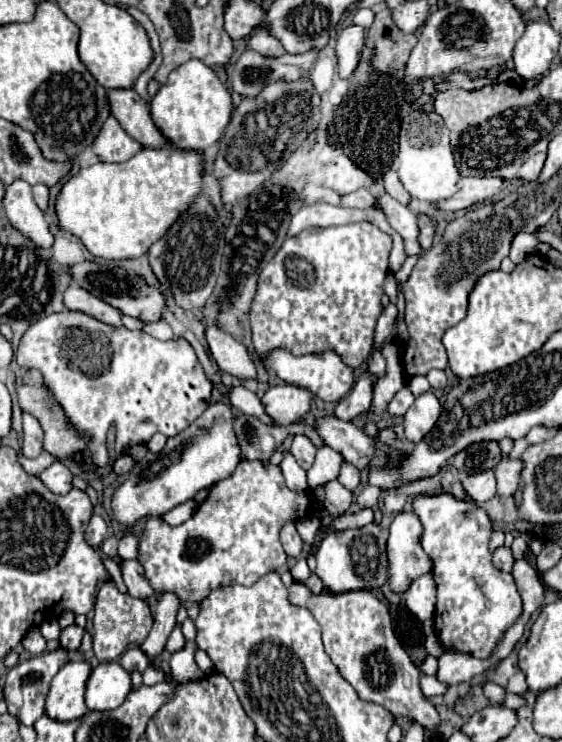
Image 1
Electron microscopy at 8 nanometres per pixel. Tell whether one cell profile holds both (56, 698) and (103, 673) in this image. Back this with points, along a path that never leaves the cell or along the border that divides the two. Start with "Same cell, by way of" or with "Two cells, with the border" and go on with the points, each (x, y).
Two cells, with the border (90, 710), (87, 707), (87, 705), (85, 705), (84, 686), (85, 683), (87, 683), (88, 674), (91, 674), (92, 667)

